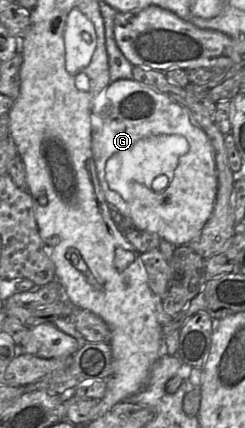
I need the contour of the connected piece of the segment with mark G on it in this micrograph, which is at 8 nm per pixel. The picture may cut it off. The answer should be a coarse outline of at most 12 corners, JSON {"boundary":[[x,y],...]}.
{"boundary":[[110,82],[92,130],[106,201],[175,247],[218,191],[188,111]]}

